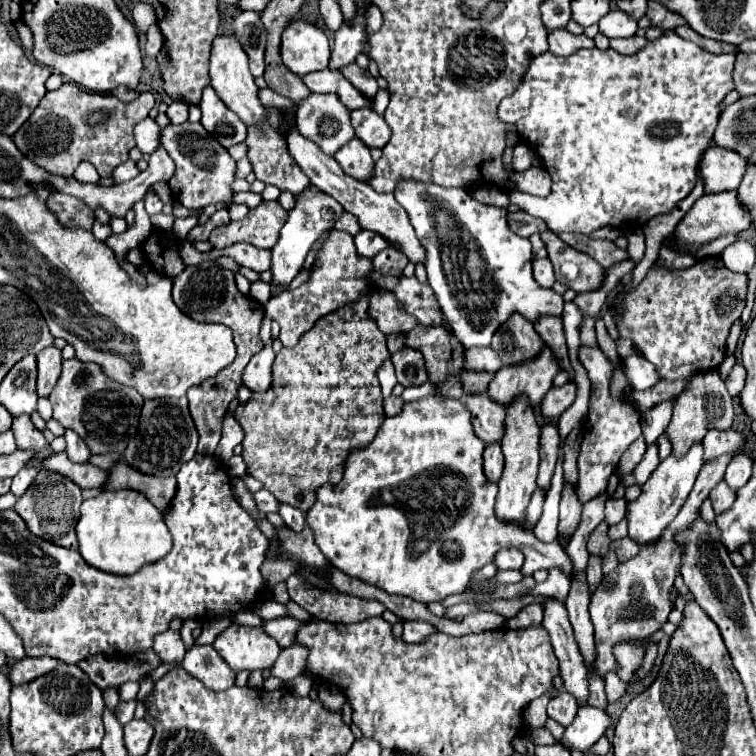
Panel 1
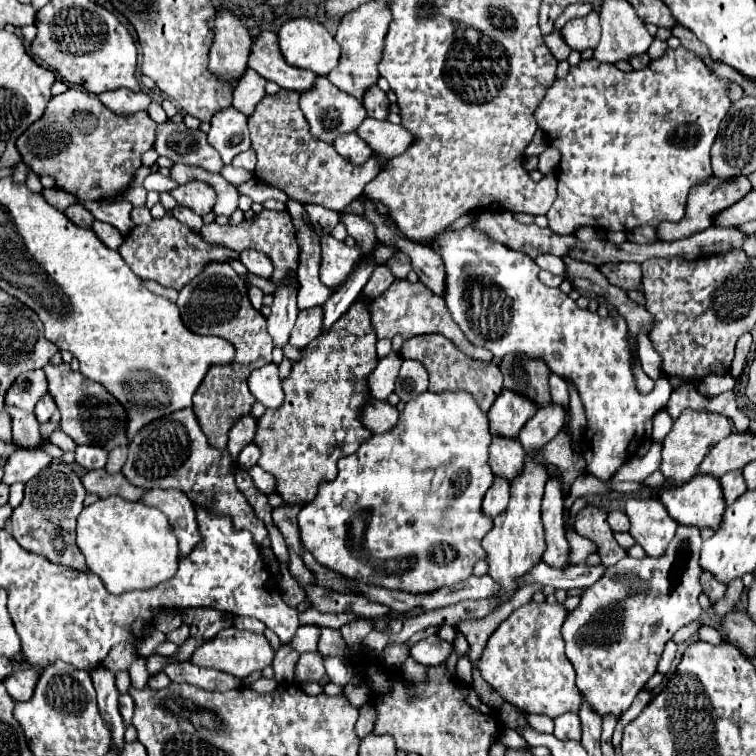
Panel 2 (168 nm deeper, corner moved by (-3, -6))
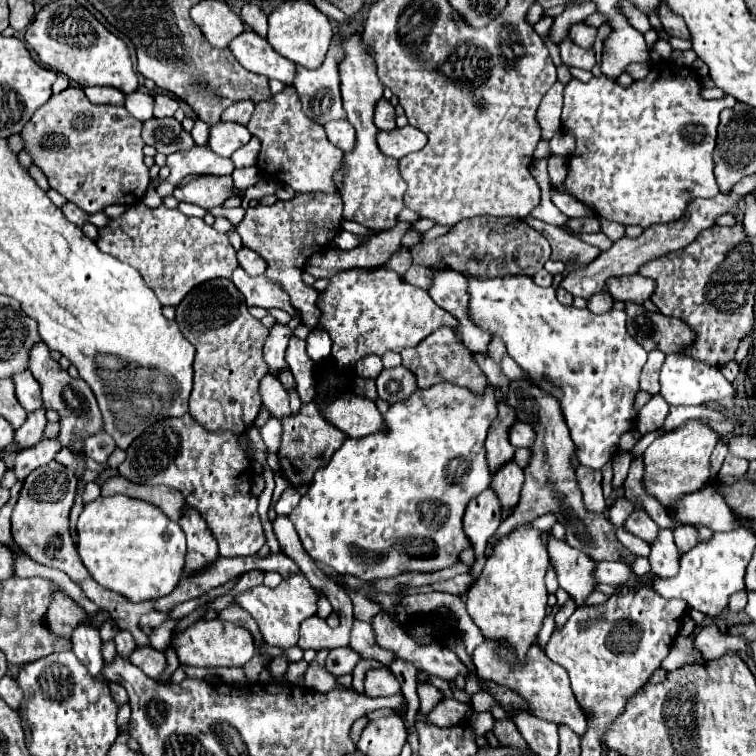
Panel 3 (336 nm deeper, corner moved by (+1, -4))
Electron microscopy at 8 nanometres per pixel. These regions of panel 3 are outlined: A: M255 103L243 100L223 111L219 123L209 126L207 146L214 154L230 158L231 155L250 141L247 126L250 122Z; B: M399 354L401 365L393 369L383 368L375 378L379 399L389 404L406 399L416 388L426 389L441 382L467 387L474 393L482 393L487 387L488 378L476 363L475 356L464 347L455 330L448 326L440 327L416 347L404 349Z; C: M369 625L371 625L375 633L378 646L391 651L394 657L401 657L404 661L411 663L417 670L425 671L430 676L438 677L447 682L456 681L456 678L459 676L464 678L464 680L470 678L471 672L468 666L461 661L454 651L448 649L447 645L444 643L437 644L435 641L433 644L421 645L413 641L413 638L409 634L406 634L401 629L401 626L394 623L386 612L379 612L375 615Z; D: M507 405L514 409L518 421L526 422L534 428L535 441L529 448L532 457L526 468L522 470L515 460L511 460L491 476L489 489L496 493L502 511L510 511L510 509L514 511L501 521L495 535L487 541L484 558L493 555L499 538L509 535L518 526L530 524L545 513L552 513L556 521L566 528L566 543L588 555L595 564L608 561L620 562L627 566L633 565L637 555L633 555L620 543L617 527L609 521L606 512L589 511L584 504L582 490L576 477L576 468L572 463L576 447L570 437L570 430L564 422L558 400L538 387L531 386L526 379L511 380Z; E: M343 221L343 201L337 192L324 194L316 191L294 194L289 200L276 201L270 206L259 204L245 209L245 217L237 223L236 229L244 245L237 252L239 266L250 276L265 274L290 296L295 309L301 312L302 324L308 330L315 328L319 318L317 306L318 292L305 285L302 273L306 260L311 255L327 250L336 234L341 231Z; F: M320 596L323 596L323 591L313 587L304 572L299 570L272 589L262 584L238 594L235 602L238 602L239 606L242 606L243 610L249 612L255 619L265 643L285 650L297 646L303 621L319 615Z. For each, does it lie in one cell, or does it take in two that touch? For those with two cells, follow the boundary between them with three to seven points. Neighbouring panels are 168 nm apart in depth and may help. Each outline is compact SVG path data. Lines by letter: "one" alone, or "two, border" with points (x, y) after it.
A: two, border (219, 122), (237, 122), (246, 126)
B: two, border (401, 365), (414, 376), (417, 387)
C: one
D: two, border (523, 470), (524, 480), (520, 497), (514, 509)
E: two, border (244, 246), (255, 250), (265, 261), (265, 273)
F: one

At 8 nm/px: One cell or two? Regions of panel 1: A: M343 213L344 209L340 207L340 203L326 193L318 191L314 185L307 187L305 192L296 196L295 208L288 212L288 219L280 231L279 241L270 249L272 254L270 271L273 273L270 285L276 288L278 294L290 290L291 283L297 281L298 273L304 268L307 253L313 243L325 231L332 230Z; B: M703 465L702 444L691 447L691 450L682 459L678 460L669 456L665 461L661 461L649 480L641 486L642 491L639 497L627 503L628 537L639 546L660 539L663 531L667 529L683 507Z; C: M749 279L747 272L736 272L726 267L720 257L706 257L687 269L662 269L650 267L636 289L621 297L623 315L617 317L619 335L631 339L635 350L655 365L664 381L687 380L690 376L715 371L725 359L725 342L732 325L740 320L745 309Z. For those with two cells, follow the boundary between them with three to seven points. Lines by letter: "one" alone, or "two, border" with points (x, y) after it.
A: one
B: one
C: one

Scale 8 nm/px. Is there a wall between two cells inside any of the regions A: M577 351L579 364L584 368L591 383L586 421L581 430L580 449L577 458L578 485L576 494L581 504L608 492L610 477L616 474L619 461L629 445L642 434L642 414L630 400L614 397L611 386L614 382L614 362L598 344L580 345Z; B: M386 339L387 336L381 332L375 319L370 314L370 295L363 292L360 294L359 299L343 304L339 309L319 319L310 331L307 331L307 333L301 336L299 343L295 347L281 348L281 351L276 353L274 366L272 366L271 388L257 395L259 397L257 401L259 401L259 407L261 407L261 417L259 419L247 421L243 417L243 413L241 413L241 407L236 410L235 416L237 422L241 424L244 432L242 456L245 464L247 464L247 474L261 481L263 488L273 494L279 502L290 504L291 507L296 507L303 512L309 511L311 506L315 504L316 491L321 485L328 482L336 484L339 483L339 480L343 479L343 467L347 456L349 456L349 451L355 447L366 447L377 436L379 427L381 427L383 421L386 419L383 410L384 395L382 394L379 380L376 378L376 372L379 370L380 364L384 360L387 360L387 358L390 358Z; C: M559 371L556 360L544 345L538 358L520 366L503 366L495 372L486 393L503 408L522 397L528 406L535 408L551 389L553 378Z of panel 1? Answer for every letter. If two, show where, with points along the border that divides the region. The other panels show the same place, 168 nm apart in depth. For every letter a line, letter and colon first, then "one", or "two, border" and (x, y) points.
A: one
B: one
C: one

